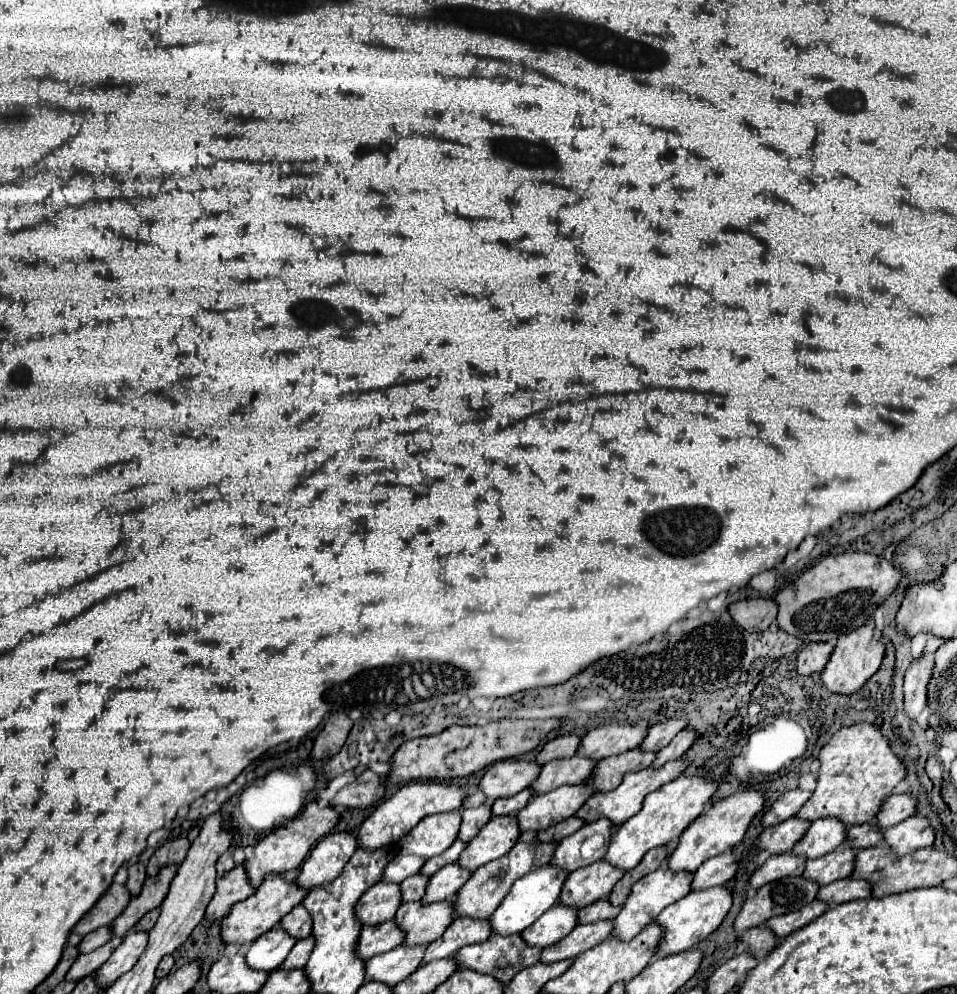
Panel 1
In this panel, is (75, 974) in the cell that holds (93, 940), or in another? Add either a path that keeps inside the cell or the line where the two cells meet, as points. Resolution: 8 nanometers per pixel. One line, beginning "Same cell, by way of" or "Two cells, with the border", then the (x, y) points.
Two cells, with the border (79, 954), (86, 954), (95, 951), (96, 949), (98, 949), (98, 947), (104, 945), (104, 943), (107, 943), (113, 936)

